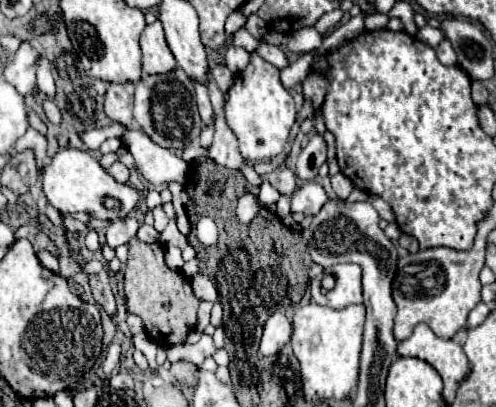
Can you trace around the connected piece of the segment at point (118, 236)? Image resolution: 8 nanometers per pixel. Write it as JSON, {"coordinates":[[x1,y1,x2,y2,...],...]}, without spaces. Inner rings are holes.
{"coordinates":[[125,217,125,219,119,219,117,223,111,223,107,229,107,245,111,249,117,249,119,245,123,245,131,237,135,237,137,229,139,229,139,223,133,217]]}

